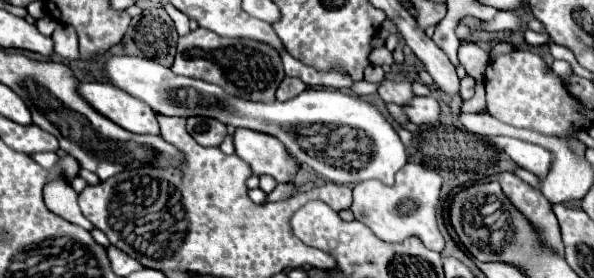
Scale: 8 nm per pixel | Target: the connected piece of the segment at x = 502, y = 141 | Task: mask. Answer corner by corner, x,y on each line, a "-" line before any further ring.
490,136
488,142
500,150
504,150
520,168
532,172
540,182
546,178
546,174
550,172
550,166
554,162
554,156
550,150
524,142
524,140
506,138
506,136

